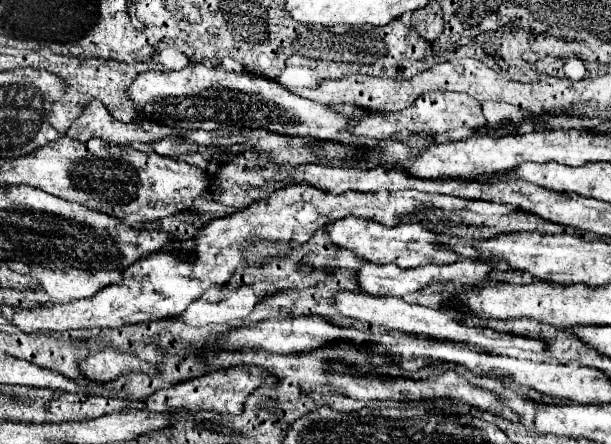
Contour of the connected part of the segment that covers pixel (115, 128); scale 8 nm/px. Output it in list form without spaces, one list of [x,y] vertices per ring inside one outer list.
[[[92,100],[88,104],[88,108],[84,108],[82,116],[68,130],[68,136],[72,140],[78,140],[78,142],[100,138],[100,140],[106,140],[106,142],[128,146],[128,144],[150,144],[150,142],[168,138],[170,128],[152,126],[146,132],[140,122],[122,124],[118,120],[112,120],[108,110],[98,100]]]

